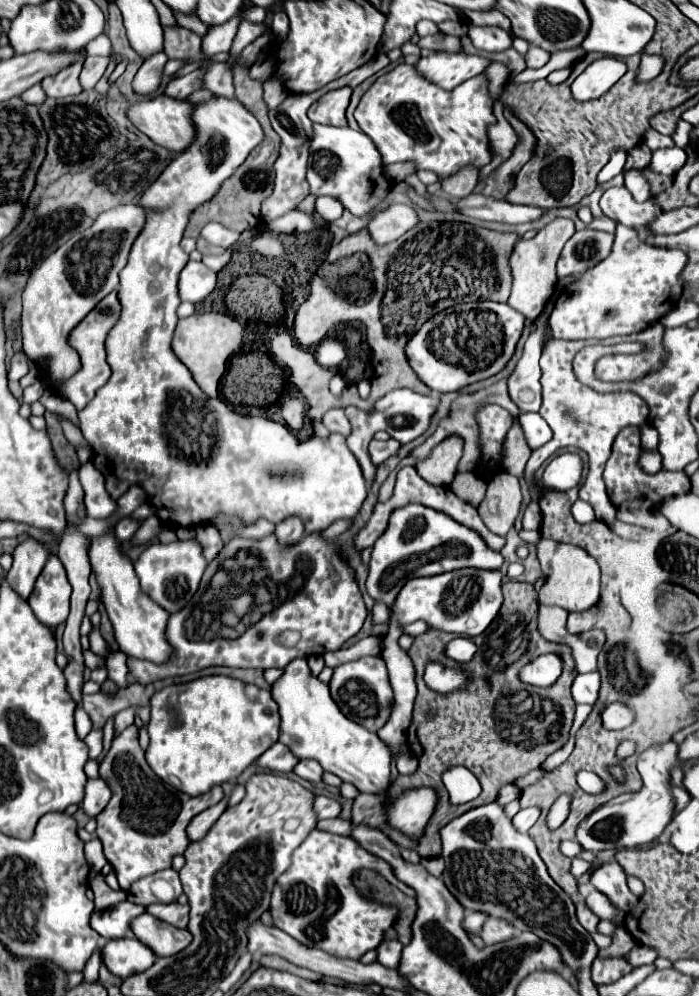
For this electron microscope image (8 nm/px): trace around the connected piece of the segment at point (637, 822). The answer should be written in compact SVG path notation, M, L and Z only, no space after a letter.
M665 742L641 752L638 771L643 778L643 788L639 792L621 794L601 808L597 808L589 818L585 818L585 850L601 852L607 848L639 848L655 842L663 830L673 822L673 796L671 796L671 768L679 760L679 744Z

